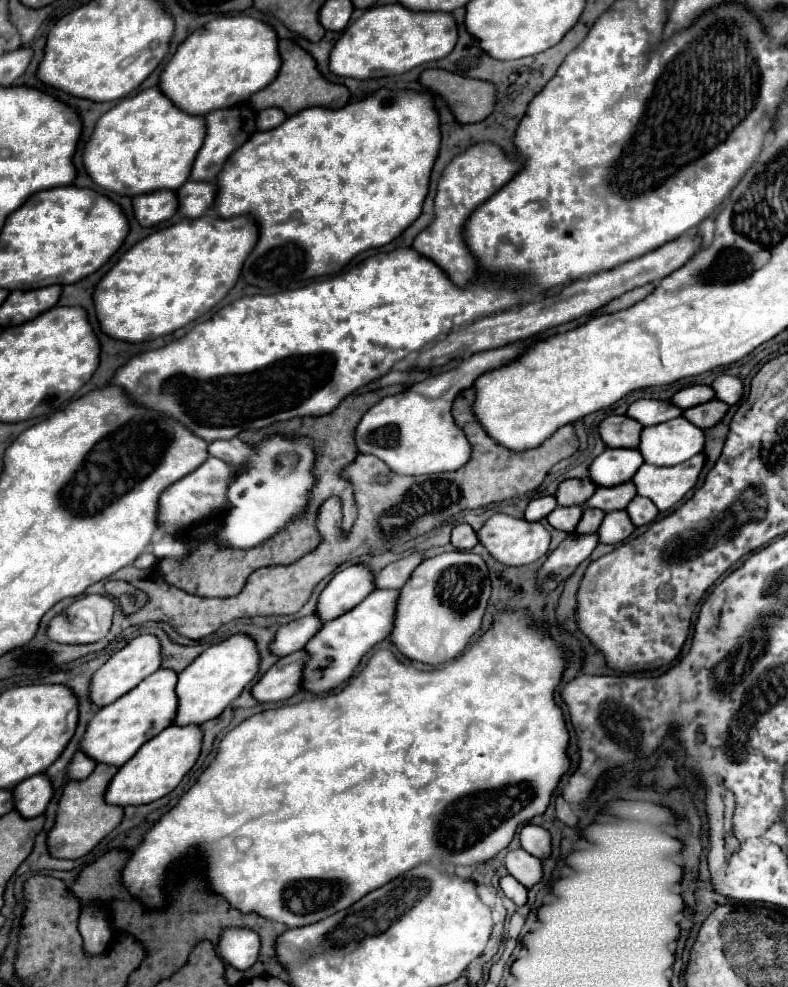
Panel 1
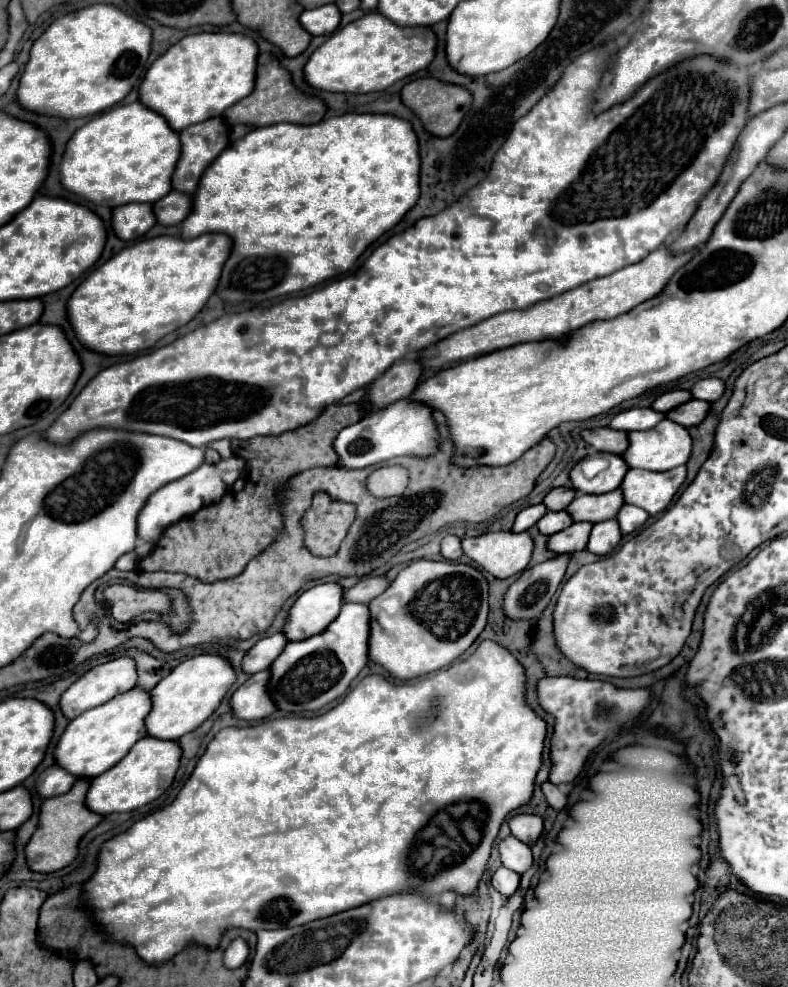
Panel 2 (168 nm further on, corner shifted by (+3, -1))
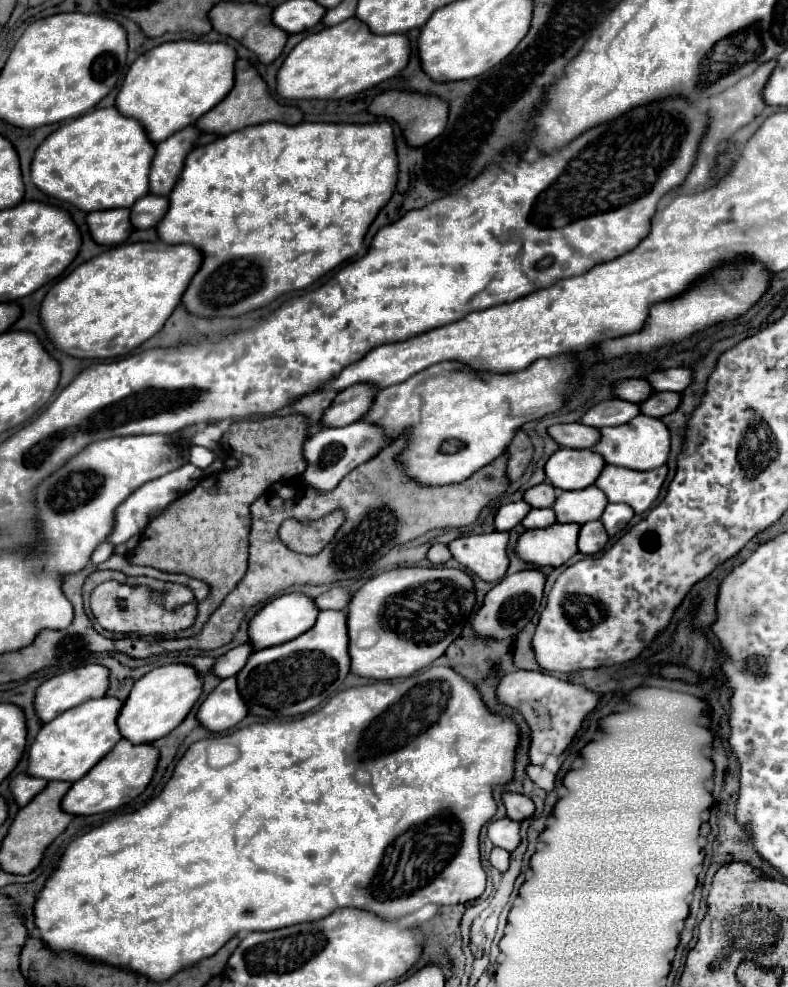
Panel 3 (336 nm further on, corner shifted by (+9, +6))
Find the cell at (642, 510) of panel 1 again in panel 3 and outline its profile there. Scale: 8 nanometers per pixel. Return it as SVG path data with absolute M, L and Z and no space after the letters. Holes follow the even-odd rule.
M607 504L603 516L601 516L601 522L607 530L609 536L615 536L617 532L621 532L629 520L633 518L633 510L629 506L623 506L623 504Z

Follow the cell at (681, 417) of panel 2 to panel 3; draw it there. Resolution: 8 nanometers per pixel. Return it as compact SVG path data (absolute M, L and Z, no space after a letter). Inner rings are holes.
M653 392L651 398L647 398L639 404L639 408L641 408L641 414L645 414L645 416L663 418L665 414L669 414L677 408L679 400L681 400L681 396L675 392Z

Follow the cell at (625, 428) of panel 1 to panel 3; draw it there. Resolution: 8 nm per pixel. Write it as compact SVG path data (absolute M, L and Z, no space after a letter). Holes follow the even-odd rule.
M553 424L547 428L547 434L563 448L575 448L583 450L589 446L595 446L599 440L599 430L591 426L581 426L581 424Z

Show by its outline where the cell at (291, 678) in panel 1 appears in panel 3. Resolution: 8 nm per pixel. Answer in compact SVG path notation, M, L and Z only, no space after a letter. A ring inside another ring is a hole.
M235 678L221 680L197 710L199 724L209 732L225 732L237 726L245 716L247 706L237 692Z

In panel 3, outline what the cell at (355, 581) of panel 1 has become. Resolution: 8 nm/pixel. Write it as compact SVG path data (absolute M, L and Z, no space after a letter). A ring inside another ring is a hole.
M283 594L275 600L271 600L267 606L263 606L249 622L249 644L253 652L289 642L291 638L297 638L301 632L307 632L315 624L319 610L315 610L315 604L305 594Z

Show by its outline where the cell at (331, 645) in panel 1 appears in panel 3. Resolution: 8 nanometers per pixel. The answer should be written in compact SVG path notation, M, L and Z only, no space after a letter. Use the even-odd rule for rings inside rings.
M325 610L317 622L295 640L253 652L247 664L237 672L237 690L249 708L249 714L263 718L297 716L317 708L335 694L349 674L347 654L347 614Z

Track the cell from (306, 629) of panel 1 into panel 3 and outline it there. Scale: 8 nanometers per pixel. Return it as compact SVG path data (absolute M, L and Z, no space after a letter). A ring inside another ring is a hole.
M249 644L231 648L229 652L225 652L223 656L219 656L219 658L215 660L213 674L215 674L217 678L229 678L229 676L235 676L235 674L243 668L243 662L247 662L247 658L249 658L251 654L253 654L253 650L251 650Z

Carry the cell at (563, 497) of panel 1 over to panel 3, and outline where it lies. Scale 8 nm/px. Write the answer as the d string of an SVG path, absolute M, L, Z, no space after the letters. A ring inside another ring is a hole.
M547 482L537 484L529 490L525 490L523 500L531 506L531 508L551 508L555 502L555 488Z

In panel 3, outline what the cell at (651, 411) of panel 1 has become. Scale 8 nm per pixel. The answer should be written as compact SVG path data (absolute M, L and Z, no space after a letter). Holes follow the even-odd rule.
M601 400L599 404L591 406L581 418L579 422L585 426L595 426L595 428L605 428L605 426L619 426L629 422L631 418L639 416L639 406L633 402L625 402L625 400Z

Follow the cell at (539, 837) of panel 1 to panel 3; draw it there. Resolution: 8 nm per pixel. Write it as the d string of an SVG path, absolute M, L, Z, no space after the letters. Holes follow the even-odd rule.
M505 792L503 804L507 808L507 816L511 816L511 820L517 820L517 822L521 822L523 818L529 818L535 812L533 800L519 792Z

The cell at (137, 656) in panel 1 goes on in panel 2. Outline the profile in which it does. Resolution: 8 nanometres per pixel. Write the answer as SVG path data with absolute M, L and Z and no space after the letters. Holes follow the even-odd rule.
M117 657L117 659L111 659L103 665L97 665L93 667L91 671L87 671L81 679L77 679L61 697L61 709L65 713L65 717L69 719L75 719L79 717L83 711L87 709L93 709L93 707L99 707L103 703L107 703L109 699L113 699L115 695L119 693L125 693L129 689L133 689L137 685L137 665L135 665L135 659L133 657Z

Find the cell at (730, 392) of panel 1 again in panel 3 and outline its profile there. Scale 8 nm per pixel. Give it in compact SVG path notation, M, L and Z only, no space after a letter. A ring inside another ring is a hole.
M667 368L667 370L655 370L645 376L645 380L651 384L653 390L663 392L681 392L691 384L691 370L687 368Z

